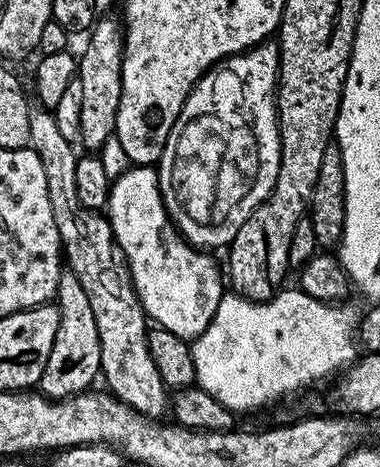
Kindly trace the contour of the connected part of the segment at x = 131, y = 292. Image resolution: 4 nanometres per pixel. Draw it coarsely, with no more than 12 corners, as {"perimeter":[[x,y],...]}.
{"perimeter":[[30,109],[67,269],[98,324],[113,398],[170,410],[149,319],[103,213],[78,200],[73,143]]}

